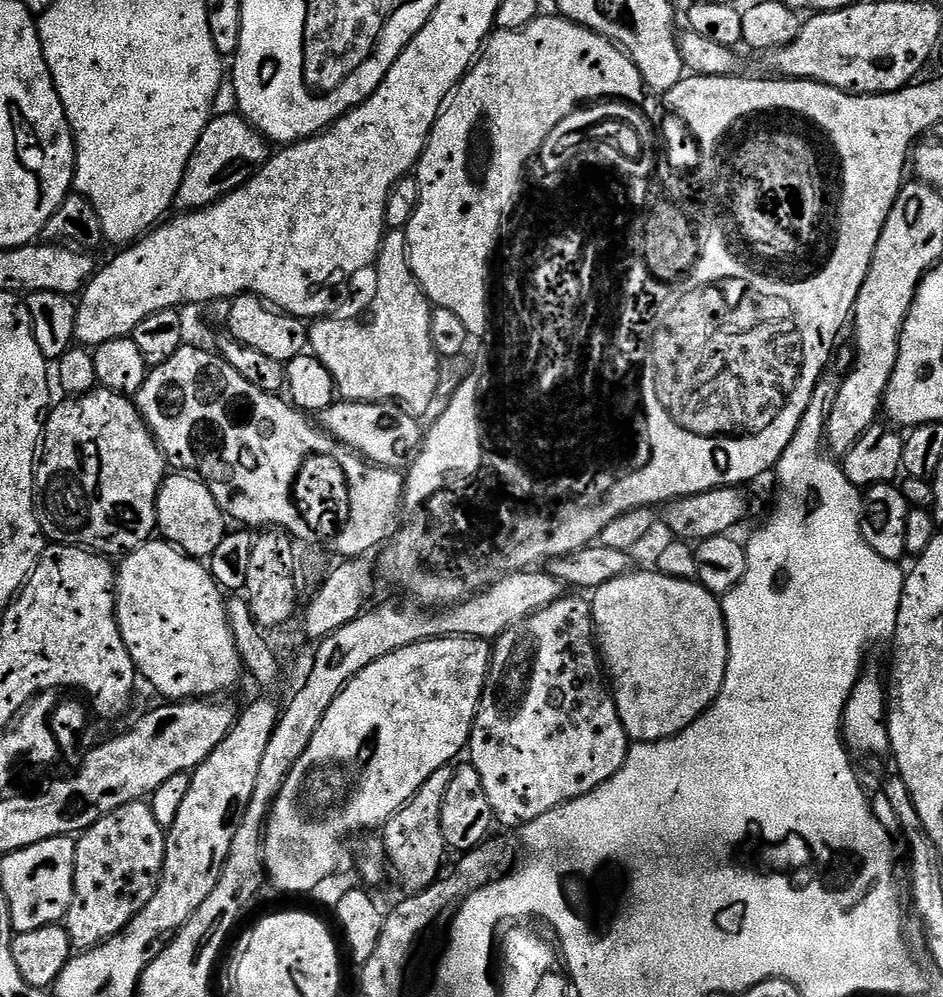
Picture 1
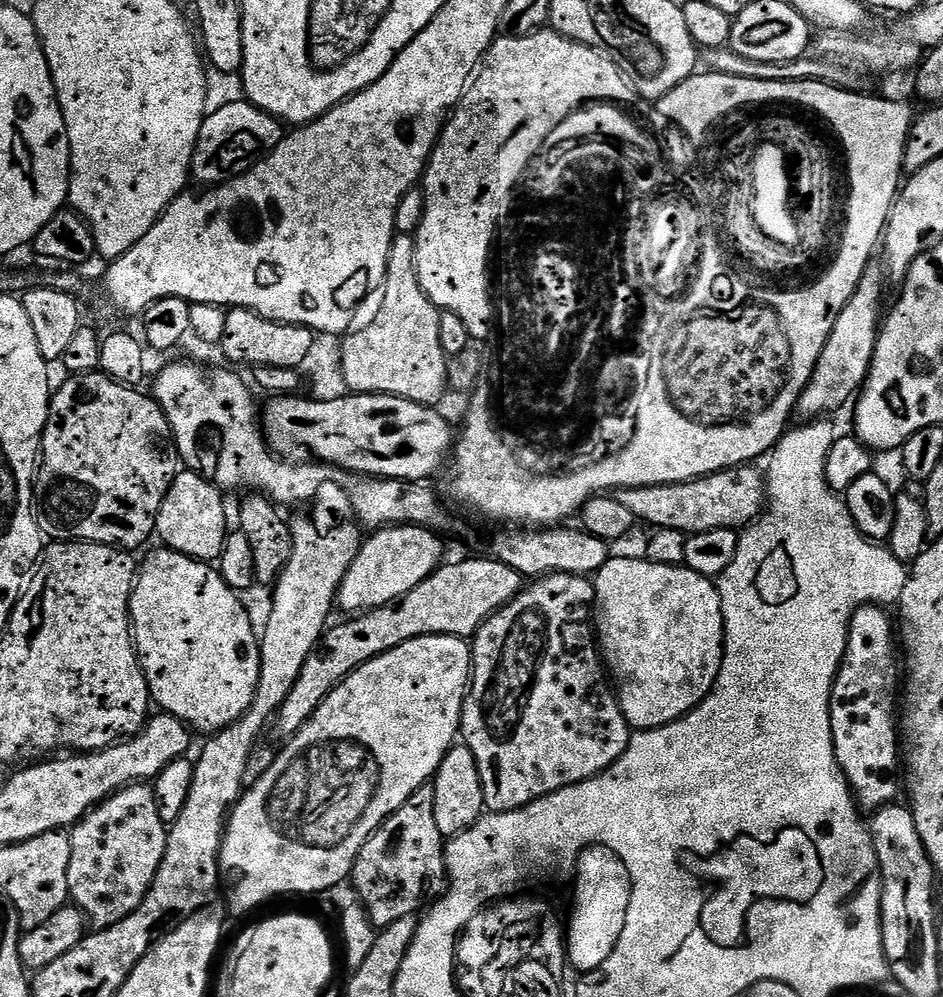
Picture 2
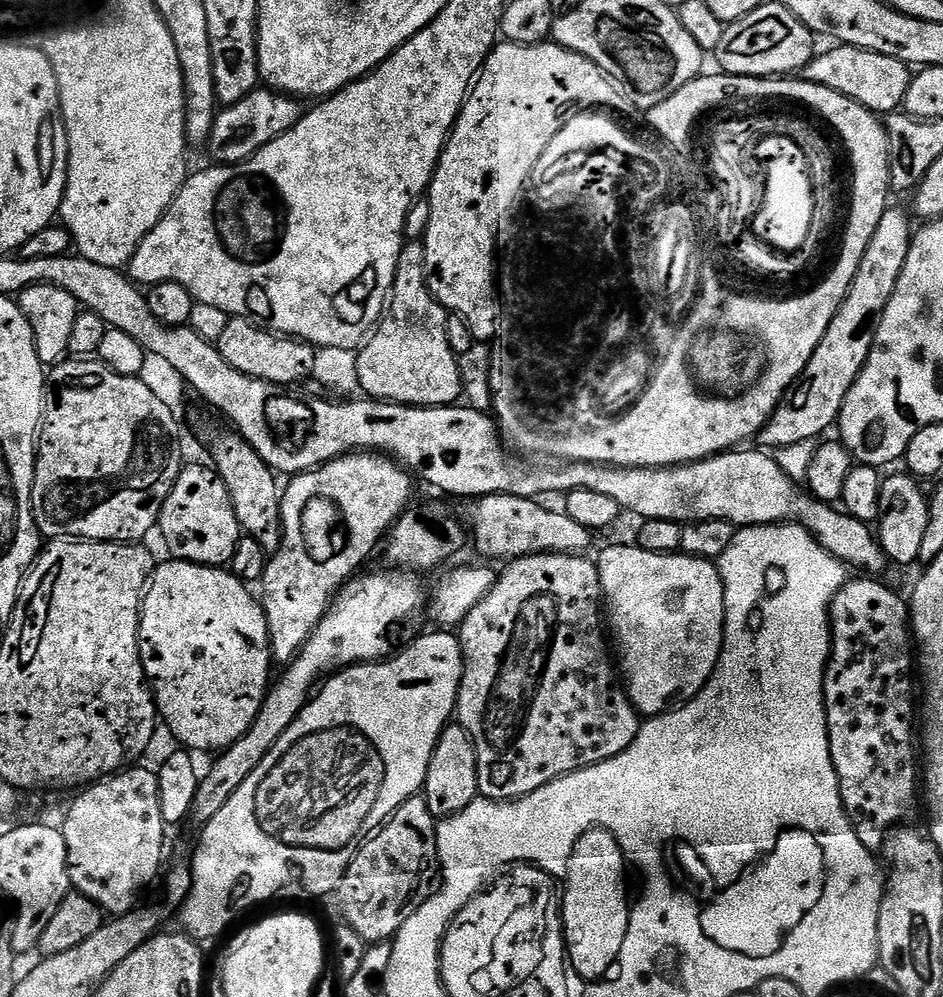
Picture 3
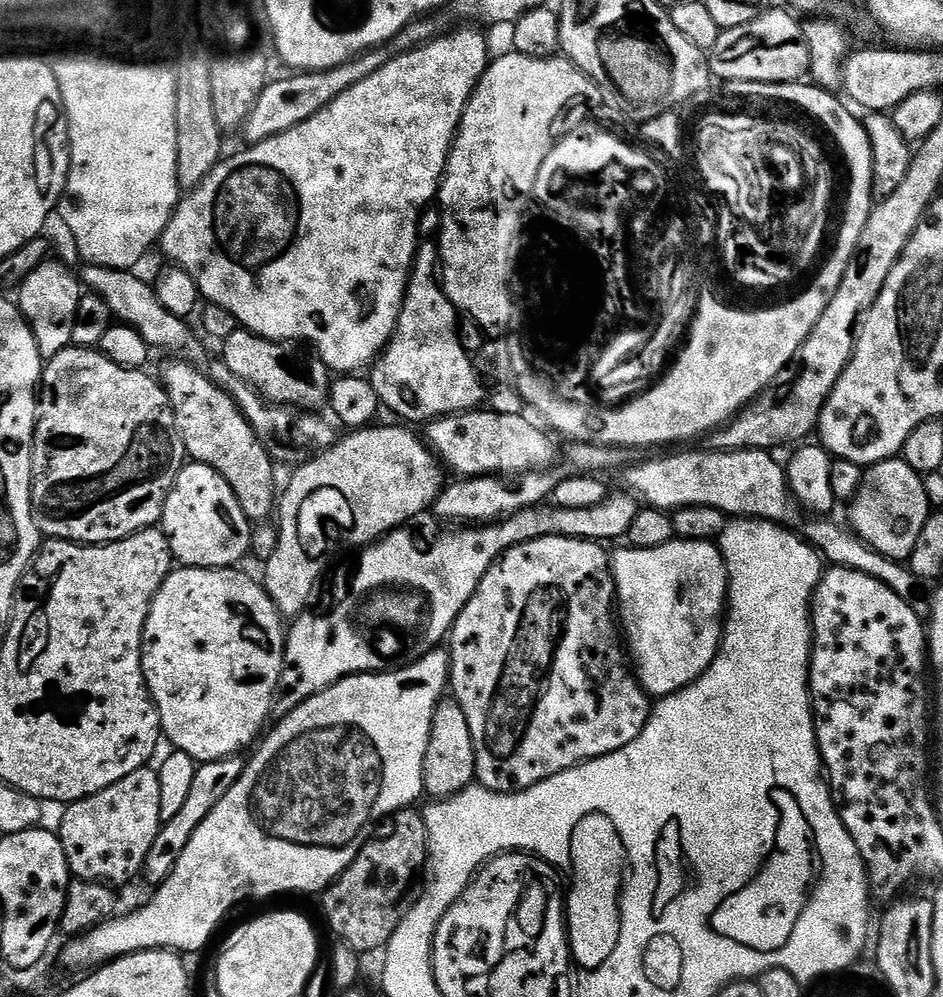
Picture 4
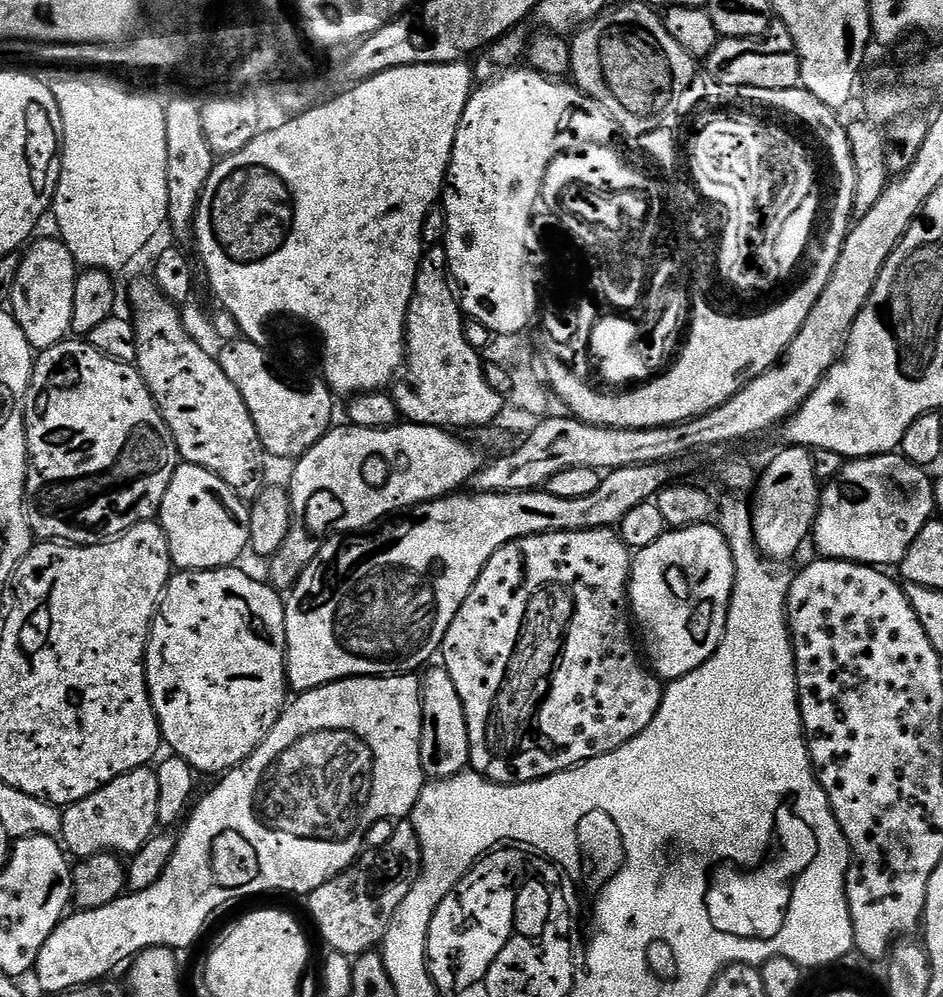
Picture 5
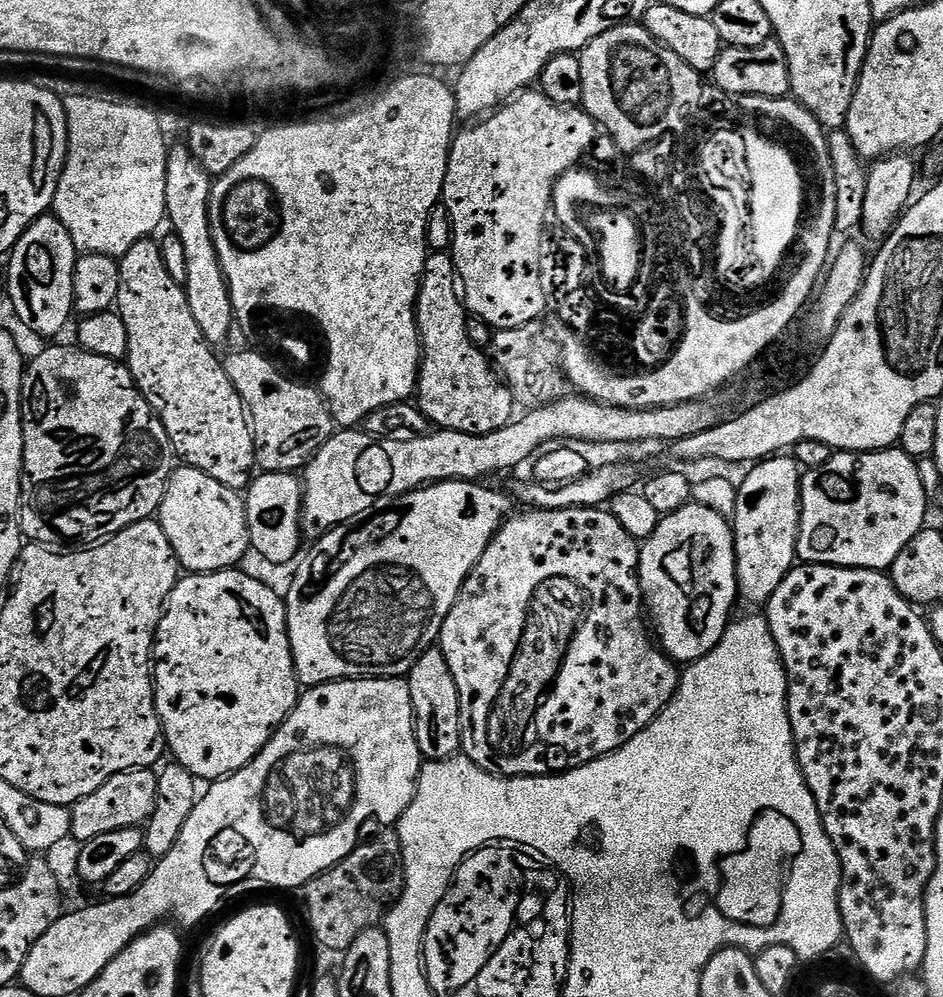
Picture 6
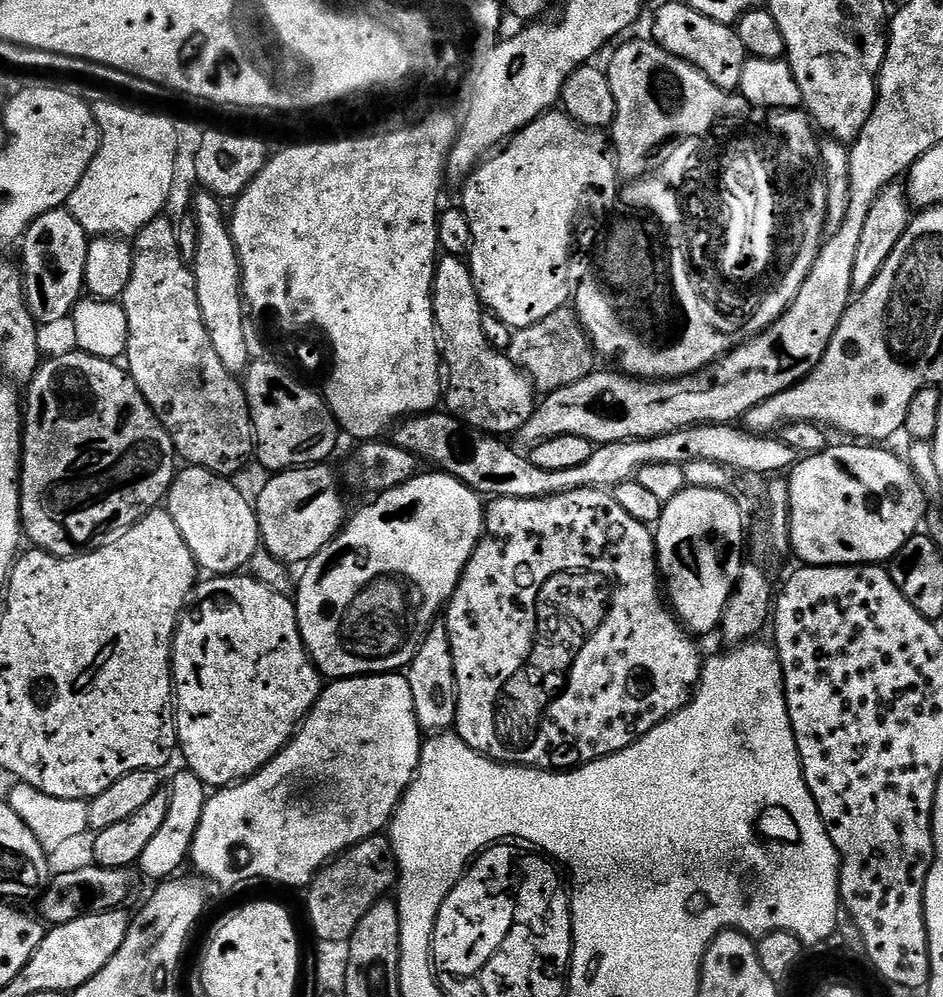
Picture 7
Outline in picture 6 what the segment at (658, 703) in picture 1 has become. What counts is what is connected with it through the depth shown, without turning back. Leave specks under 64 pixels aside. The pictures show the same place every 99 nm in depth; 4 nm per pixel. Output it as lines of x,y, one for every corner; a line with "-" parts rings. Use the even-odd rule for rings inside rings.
695,502
663,517
658,530
640,548
640,587
647,615
656,623
659,647
673,661
687,666
710,654
723,638
733,615
732,603
738,600
731,523

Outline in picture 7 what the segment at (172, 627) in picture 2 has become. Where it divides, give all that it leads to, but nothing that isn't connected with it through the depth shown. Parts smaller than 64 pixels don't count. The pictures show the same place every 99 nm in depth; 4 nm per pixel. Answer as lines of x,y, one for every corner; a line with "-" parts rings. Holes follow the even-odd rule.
220,574
215,578
208,578
208,581
197,583
196,587
193,588
191,596
188,598
188,603
184,606
184,611
180,613
180,618
176,622
174,629
174,635
170,641
170,675
174,685
174,723
176,726
176,742
178,745
179,755
184,755
187,771
192,772
197,776
205,786
211,786
213,789
219,790
225,786
231,786
241,780
246,780
248,777
254,775
257,770
262,766
266,766
274,759
279,752
288,745
288,741
296,735
298,731
298,725
303,721
304,717
307,716
309,710
316,705
316,699
319,698
322,691
322,677
319,672
316,671
315,665
308,659
308,652
304,649
304,644
301,642
300,631
296,625
296,606
291,599
288,600
283,596
283,591
267,588
264,583
257,580
255,576
251,574

